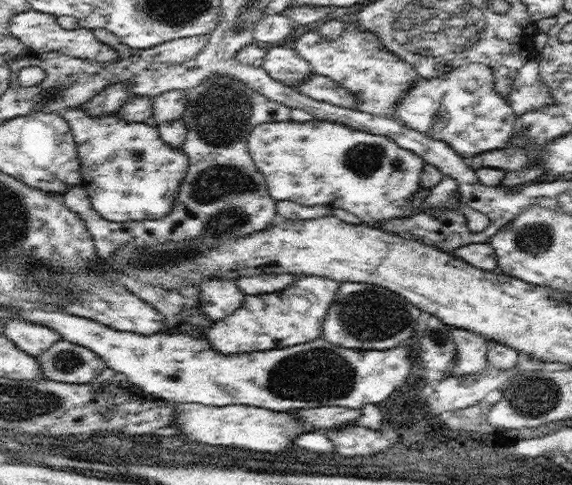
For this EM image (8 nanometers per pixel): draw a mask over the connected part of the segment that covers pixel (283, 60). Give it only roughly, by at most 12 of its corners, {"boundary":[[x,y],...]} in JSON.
{"boundary":[[291,45],[270,47],[261,67],[296,91],[313,74]]}

